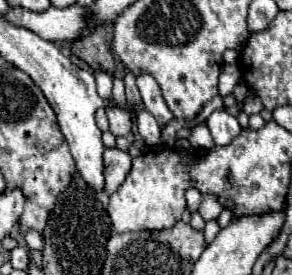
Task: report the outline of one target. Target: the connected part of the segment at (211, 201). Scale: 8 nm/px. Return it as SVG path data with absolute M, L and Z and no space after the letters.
M203 193L203 201L199 205L199 213L203 215L205 221L211 221L211 219L217 219L219 213L221 213L223 205L219 203L217 195L211 195L211 193Z

